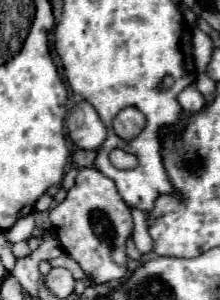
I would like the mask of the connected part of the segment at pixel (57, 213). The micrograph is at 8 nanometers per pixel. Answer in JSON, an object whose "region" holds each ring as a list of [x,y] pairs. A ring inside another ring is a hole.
{"region":[[[94,166],[78,170],[76,182],[66,198],[50,210],[50,224],[58,234],[64,252],[70,254],[94,282],[124,278],[128,260],[126,238],[132,234],[130,208],[120,198],[114,182],[100,170]]]}

